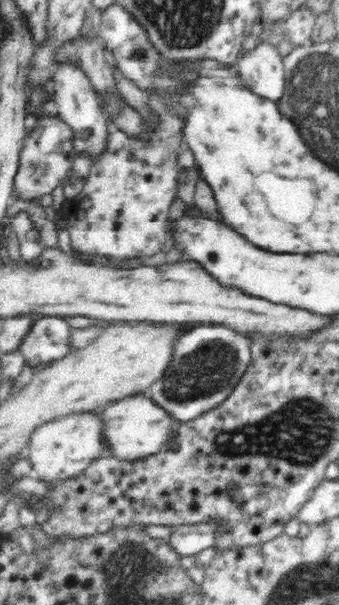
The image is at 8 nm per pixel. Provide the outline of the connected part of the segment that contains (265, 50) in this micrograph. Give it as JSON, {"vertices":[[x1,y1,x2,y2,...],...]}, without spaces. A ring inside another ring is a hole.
{"vertices":[[268,40,252,50,238,54,234,66,240,73,240,78,256,94,273,101,282,96,286,81,283,57,277,46,272,46]]}

